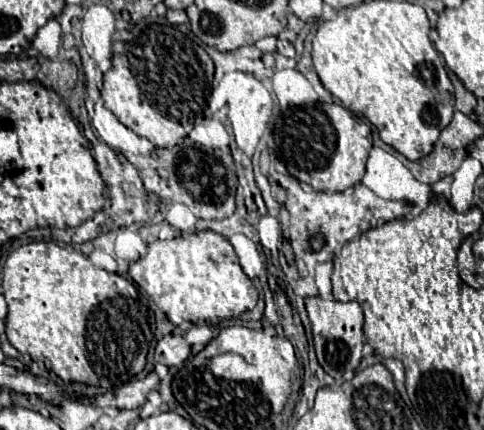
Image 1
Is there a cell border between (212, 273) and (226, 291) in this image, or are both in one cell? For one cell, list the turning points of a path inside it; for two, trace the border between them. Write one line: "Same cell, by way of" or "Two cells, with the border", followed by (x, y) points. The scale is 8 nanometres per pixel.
Same cell, by way of (221, 282)

